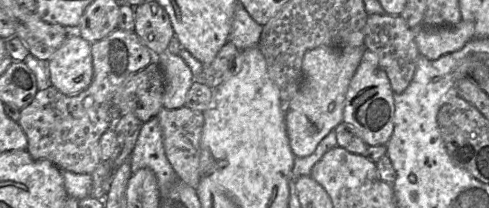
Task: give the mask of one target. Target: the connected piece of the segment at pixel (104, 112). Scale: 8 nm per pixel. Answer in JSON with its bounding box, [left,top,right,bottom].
[17,28,156,174]

